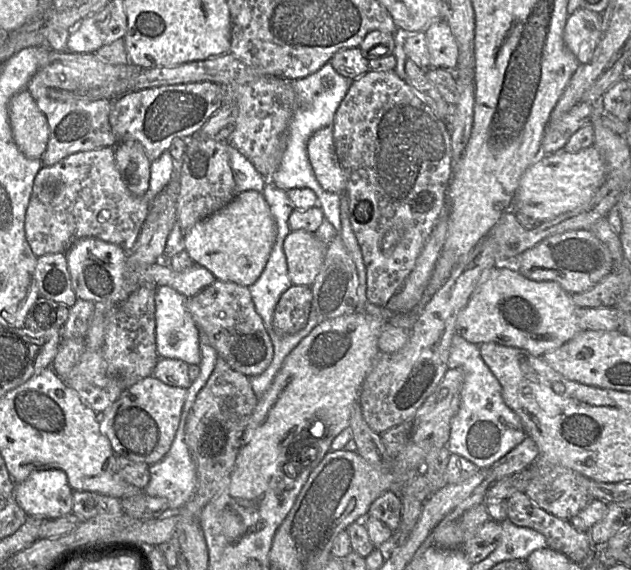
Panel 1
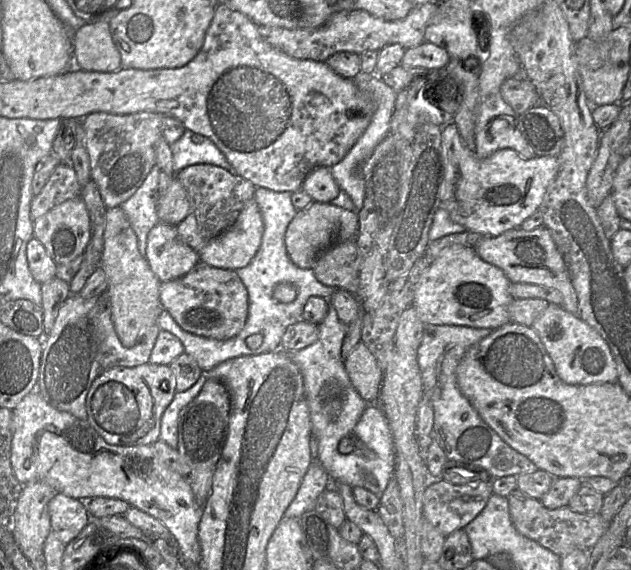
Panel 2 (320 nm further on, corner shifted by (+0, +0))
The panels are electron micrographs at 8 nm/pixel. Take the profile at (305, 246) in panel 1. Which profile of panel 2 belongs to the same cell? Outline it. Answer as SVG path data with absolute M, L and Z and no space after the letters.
M313 201L305 209L297 211L293 220L289 223L285 233L285 246L289 258L299 268L312 269L320 253L335 242L355 239L358 232L357 211L347 210L333 205L331 202Z

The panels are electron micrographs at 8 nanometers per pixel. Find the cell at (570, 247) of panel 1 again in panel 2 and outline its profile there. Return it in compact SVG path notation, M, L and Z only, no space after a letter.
M545 226L533 230L516 227L496 237L481 237L473 249L482 260L501 269L511 283L535 284L558 290L563 298L562 307L578 315L578 297L568 268Z

